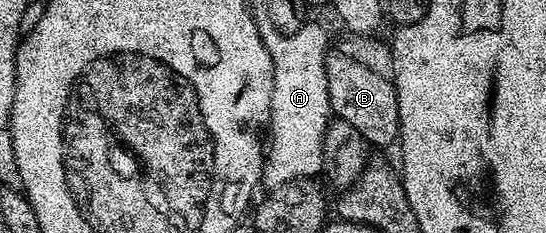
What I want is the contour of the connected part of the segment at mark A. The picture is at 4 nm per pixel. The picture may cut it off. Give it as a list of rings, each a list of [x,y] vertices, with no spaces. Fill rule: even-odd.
[[[266,18],[259,20],[260,36],[262,41],[266,45],[266,49],[270,53],[270,61],[272,62],[272,68],[274,69],[274,81],[272,82],[272,117],[270,120],[270,135],[272,131],[272,143],[270,139],[270,146],[266,151],[266,158],[264,160],[264,178],[262,180],[265,188],[271,189],[274,187],[281,187],[286,185],[290,181],[298,181],[299,179],[311,179],[319,176],[324,170],[324,138],[326,137],[326,129],[330,122],[330,116],[332,115],[332,106],[330,105],[330,97],[328,96],[328,85],[326,83],[326,52],[328,47],[328,35],[319,27],[318,24],[312,23],[313,21],[305,22],[302,29],[298,29],[294,33],[287,35],[282,33],[278,29],[274,29],[270,25],[270,21]]]

